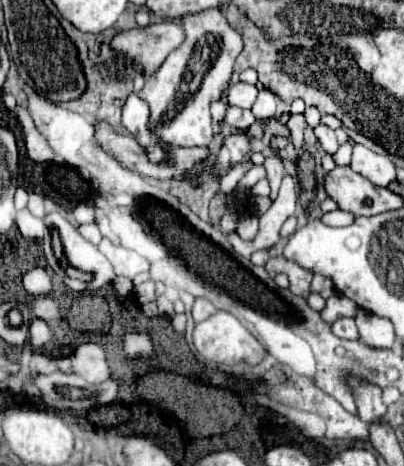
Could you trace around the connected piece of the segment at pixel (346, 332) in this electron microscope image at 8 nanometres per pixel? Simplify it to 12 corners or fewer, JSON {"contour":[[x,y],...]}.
{"contour":[[337,319],[331,325],[341,339],[359,339],[355,321]]}

